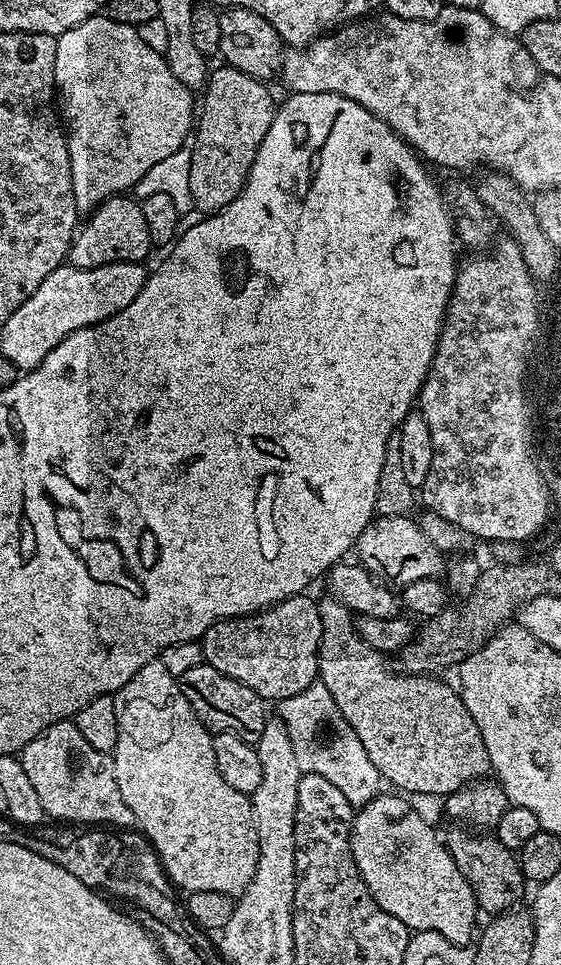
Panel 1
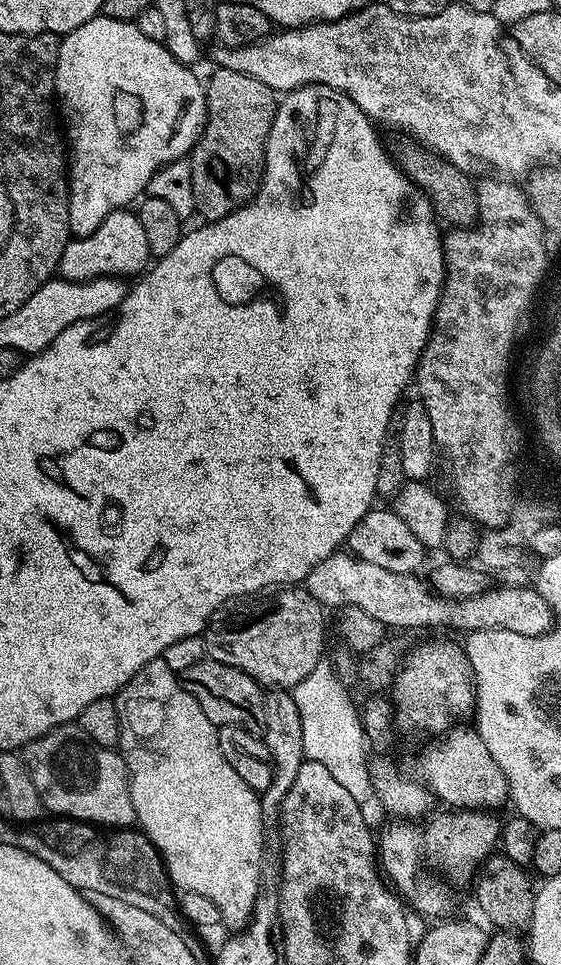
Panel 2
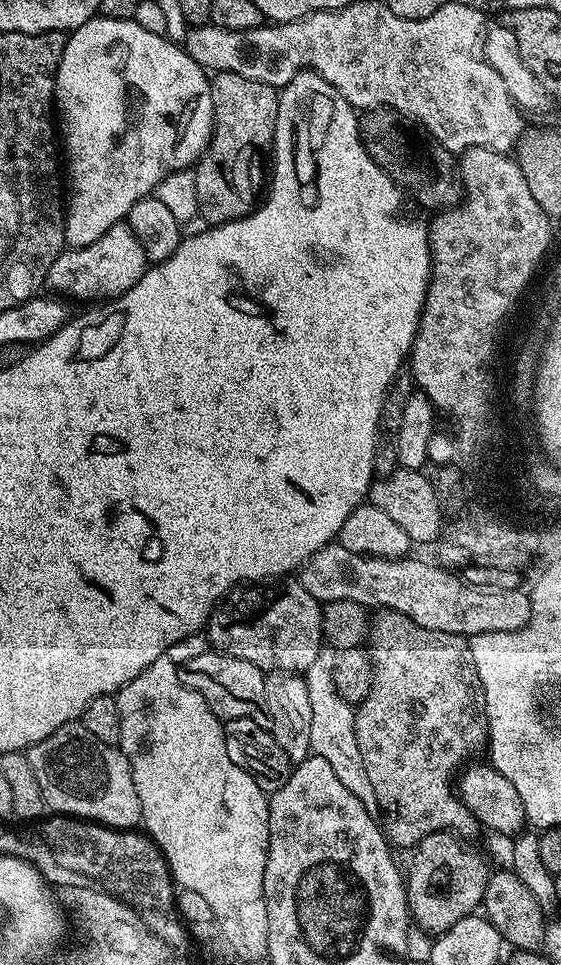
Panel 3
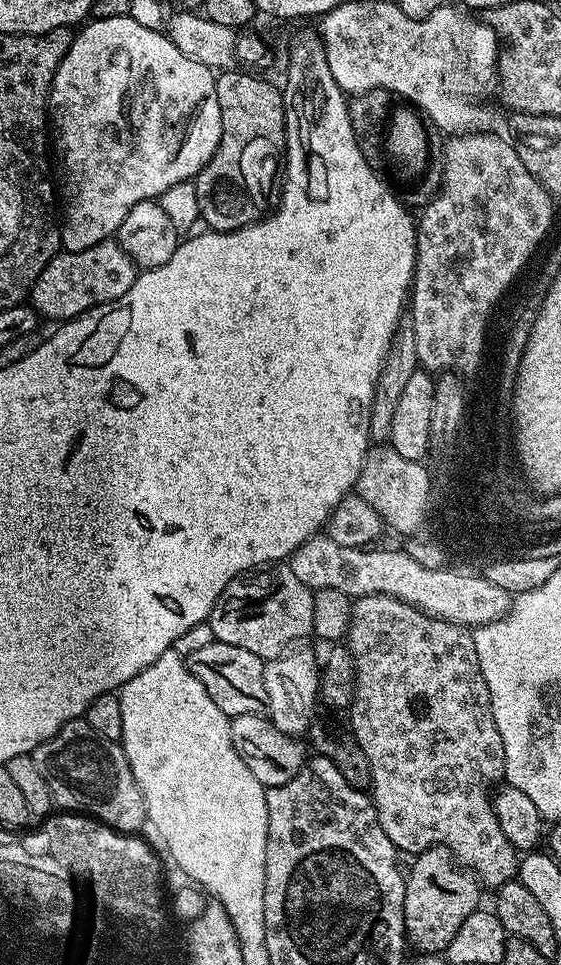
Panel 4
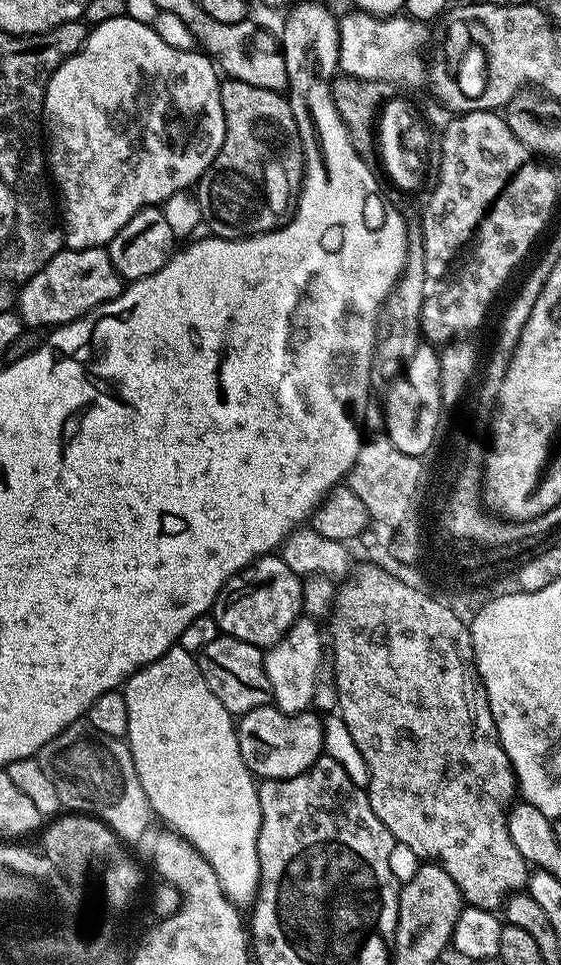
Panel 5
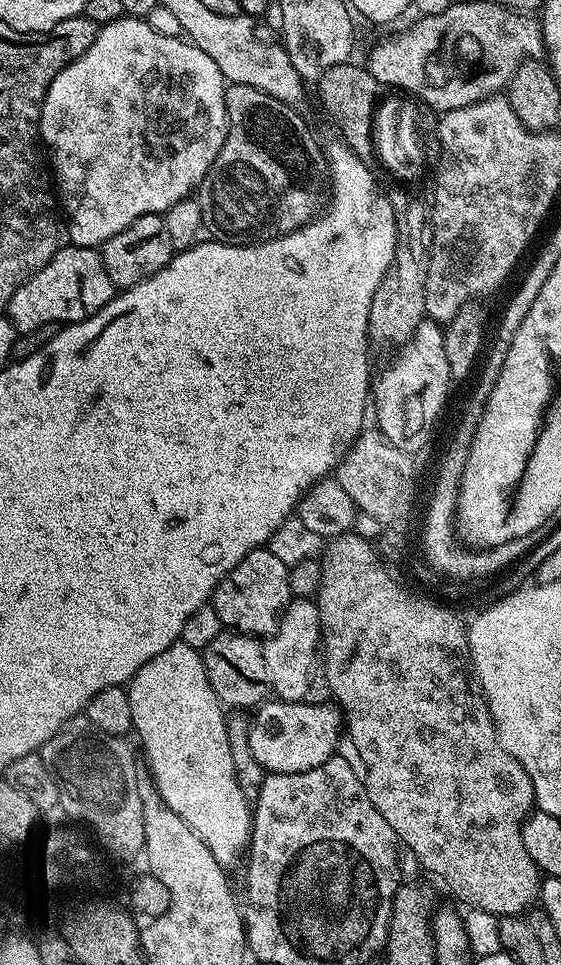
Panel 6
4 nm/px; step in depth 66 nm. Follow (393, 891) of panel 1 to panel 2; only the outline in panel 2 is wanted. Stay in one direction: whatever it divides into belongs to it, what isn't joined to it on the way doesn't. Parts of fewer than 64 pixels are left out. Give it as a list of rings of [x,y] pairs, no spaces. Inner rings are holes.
[[[388,822],[378,832],[378,864],[387,883],[402,897],[413,913],[432,918],[448,918],[452,912],[453,889],[439,875],[426,869],[426,853],[422,832],[412,822]],[[392,823],[392,824],[391,824]],[[432,875],[432,876],[431,876]],[[452,891],[452,892],[451,892]],[[412,908],[413,909],[412,909]]]

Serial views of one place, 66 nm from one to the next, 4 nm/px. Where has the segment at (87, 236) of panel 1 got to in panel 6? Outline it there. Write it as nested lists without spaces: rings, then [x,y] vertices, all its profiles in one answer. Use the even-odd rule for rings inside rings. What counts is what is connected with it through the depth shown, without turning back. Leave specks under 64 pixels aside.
[[[69,243],[60,248],[52,261],[42,266],[42,270],[14,290],[6,316],[17,333],[38,330],[47,324],[67,326],[80,320],[89,320],[95,312],[102,310],[102,306],[109,304],[117,292],[116,285],[110,282],[110,274],[106,274],[104,259],[99,251]]]

